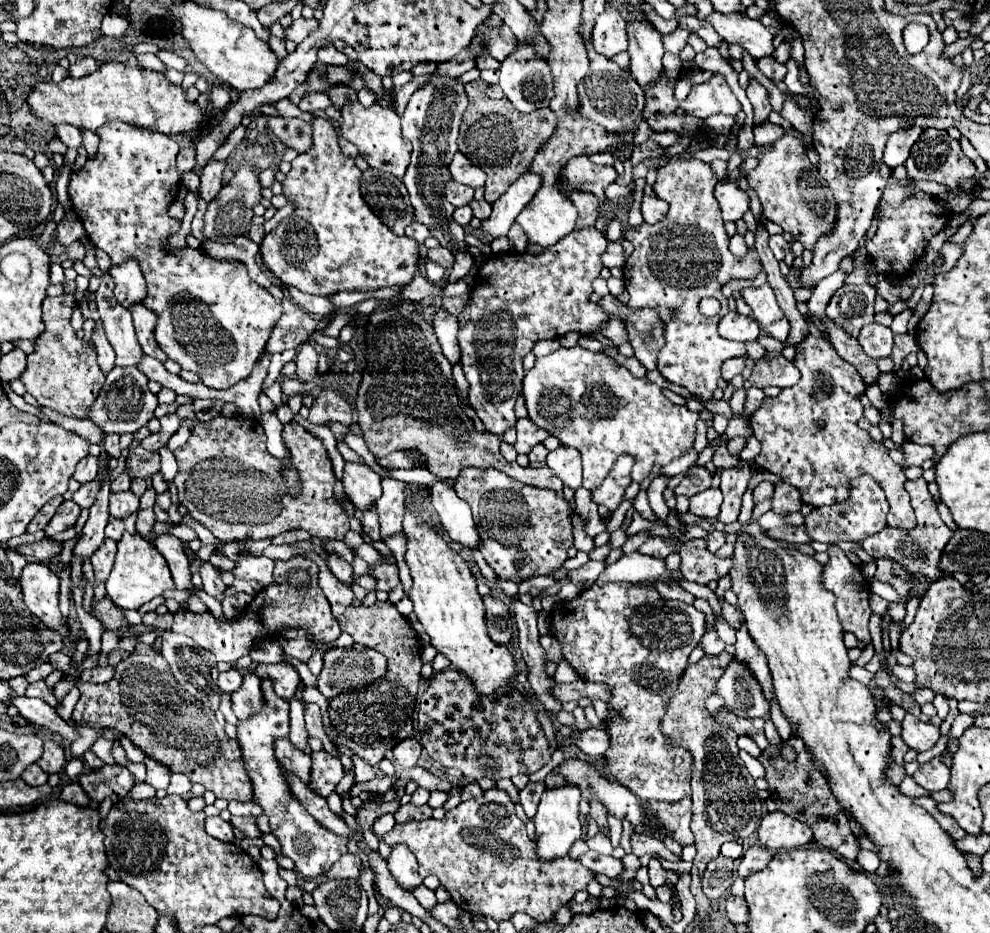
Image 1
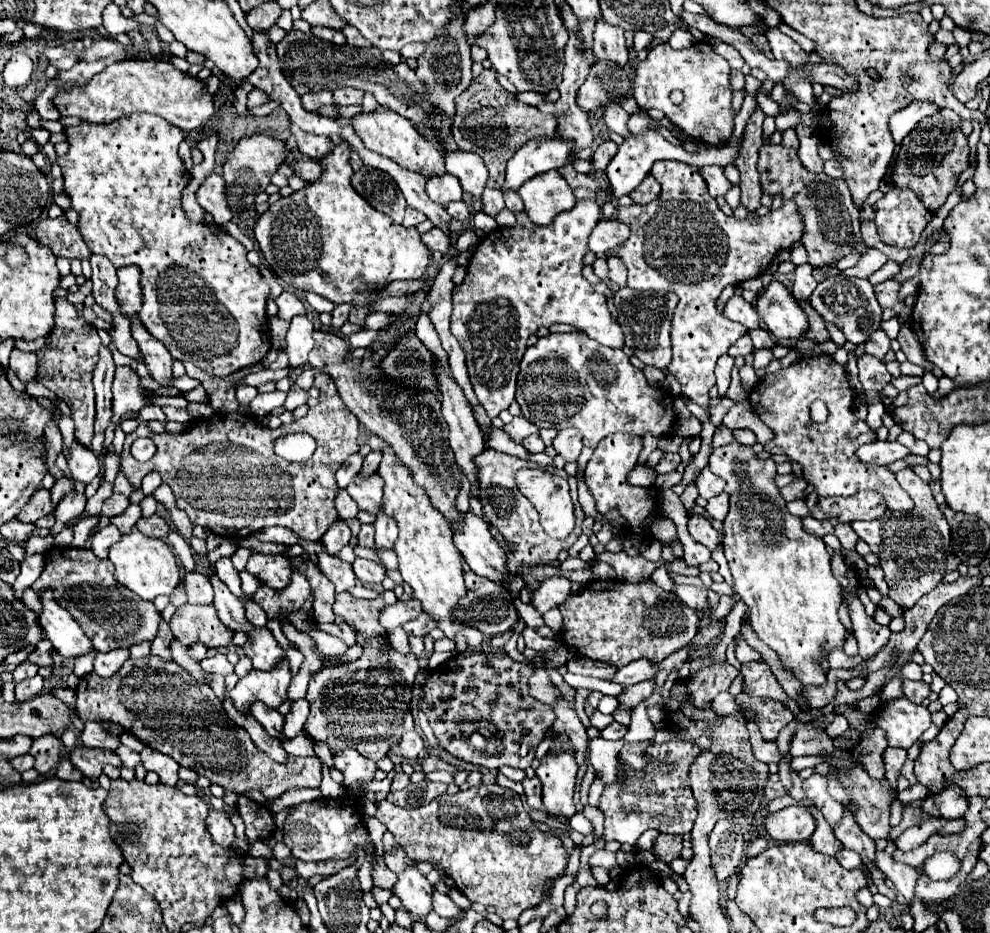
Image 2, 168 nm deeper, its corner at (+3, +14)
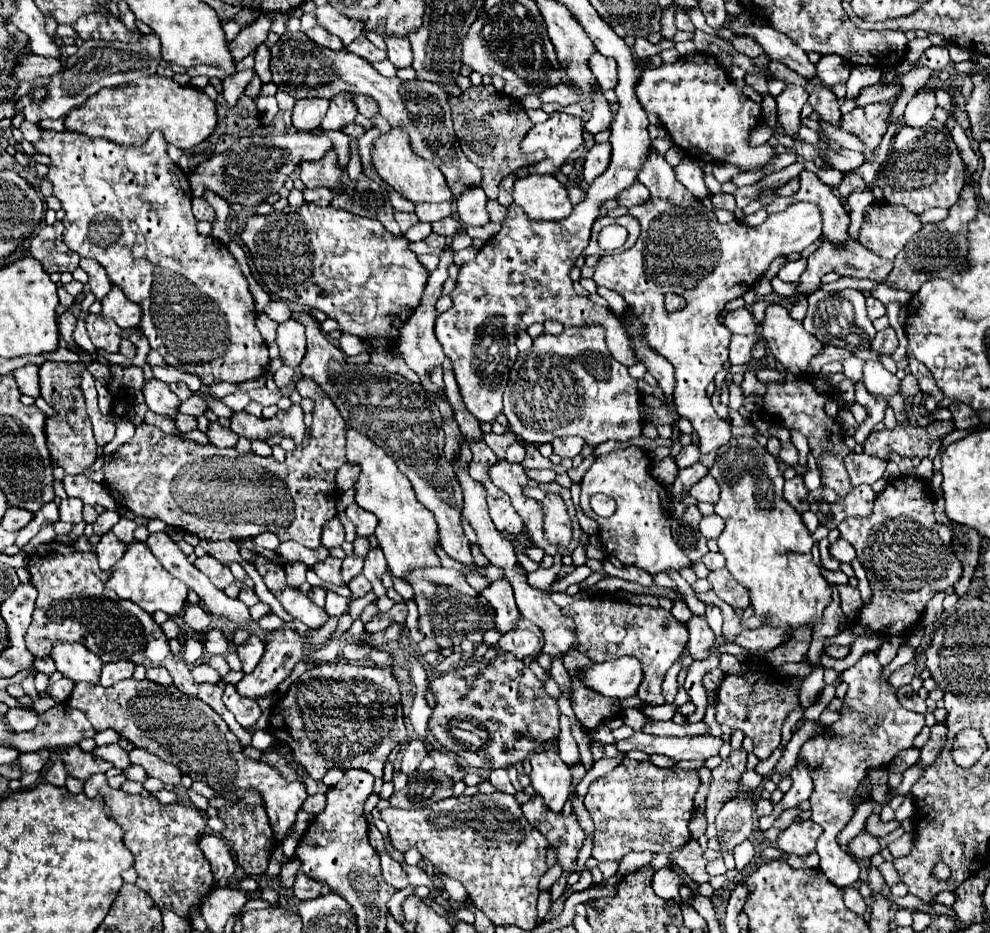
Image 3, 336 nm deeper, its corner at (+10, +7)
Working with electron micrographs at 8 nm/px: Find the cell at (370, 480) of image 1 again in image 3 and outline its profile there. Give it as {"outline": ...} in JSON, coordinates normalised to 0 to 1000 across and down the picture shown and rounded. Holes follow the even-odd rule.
{"outline":[[[356,539],[349,546],[349,552],[354,554],[354,558],[360,563],[360,571],[364,576],[374,576],[382,563],[382,554],[378,554],[376,550],[370,550],[368,546],[364,546],[360,539]]]}

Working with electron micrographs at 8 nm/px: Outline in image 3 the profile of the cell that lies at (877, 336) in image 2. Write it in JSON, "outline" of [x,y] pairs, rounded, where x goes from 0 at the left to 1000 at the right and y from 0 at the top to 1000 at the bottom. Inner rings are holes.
{"outline":[[[875,387],[873,389],[871,411],[875,413],[877,421],[889,423],[893,428],[897,428],[909,419],[909,406],[903,400],[895,398],[889,387]]]}

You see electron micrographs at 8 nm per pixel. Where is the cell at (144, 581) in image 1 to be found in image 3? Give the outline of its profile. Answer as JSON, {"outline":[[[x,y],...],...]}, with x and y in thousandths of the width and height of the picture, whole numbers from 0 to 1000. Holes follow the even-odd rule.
{"outline":[[[133,580],[129,584],[127,595],[115,606],[113,618],[111,618],[111,623],[107,623],[107,627],[113,633],[117,633],[119,640],[131,642],[137,648],[141,648],[147,657],[154,659],[156,655],[166,655],[172,661],[180,659],[188,651],[188,640],[192,633],[188,627],[184,627],[184,623],[180,623],[176,616],[168,614],[168,610],[164,610],[164,603],[141,580]]]}

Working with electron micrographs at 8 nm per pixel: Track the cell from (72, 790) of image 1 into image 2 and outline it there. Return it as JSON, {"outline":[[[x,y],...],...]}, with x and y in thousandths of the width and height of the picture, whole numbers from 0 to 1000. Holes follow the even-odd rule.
{"outline":[[[64,815],[58,823],[58,834],[62,834],[62,836],[80,836],[82,838],[84,830],[70,815]]]}

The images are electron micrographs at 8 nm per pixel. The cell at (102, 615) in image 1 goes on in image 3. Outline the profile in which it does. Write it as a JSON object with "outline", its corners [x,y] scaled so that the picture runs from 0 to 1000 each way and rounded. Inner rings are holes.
{"outline":[[[53,580],[40,584],[34,593],[30,593],[26,610],[30,614],[32,627],[38,633],[32,670],[24,683],[26,693],[34,704],[51,704],[55,689],[65,687],[85,691],[87,696],[103,704],[105,711],[133,708],[145,715],[168,715],[176,728],[178,738],[182,738],[190,747],[198,747],[210,753],[230,775],[232,783],[242,792],[242,796],[246,801],[253,798],[255,788],[244,777],[240,777],[236,766],[228,760],[228,756],[224,756],[224,738],[212,732],[196,732],[190,713],[182,704],[174,702],[170,685],[164,678],[162,670],[156,668],[156,663],[143,651],[133,644],[121,642],[113,631],[107,629],[112,612],[101,610],[97,593],[83,593],[73,584]]]}

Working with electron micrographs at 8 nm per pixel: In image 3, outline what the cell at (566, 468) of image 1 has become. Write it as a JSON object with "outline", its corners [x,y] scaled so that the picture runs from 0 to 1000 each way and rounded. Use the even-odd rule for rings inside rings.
{"outline":[[[562,468],[558,473],[558,479],[560,479],[560,486],[564,490],[576,490],[576,492],[580,492],[588,483],[590,473],[588,473],[588,468]]]}

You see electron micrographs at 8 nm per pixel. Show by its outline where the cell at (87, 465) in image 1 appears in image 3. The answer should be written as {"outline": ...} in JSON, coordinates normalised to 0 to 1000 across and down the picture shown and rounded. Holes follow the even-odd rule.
{"outline":[[[67,509],[65,511],[65,526],[69,533],[79,533],[85,537],[85,541],[103,541],[105,546],[119,546],[116,535],[111,531],[110,524],[103,518],[91,516],[87,509]]]}

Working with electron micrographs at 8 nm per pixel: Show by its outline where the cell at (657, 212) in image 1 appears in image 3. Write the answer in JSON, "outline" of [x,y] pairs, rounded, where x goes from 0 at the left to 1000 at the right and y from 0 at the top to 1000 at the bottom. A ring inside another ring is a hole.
{"outline":[[[640,196],[634,203],[630,203],[624,211],[622,211],[624,220],[628,222],[638,222],[638,220],[648,220],[648,215],[655,215],[655,203],[648,196]]]}

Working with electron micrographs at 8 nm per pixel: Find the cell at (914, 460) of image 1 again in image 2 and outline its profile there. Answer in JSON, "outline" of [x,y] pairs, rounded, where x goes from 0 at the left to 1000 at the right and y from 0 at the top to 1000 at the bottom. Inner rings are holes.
{"outline":[[[882,474],[882,476],[874,476],[866,482],[866,491],[870,491],[876,497],[888,497],[888,499],[896,499],[908,491],[914,491],[918,487],[918,482],[908,476],[908,474]]]}

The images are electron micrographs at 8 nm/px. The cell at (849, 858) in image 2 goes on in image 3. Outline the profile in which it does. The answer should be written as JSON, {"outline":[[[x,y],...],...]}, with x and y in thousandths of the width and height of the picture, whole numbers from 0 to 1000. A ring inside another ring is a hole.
{"outline":[[[885,700],[871,702],[865,713],[851,721],[851,728],[857,732],[857,743],[853,745],[853,758],[846,762],[848,771],[816,792],[806,807],[806,816],[814,818],[822,837],[818,878],[832,886],[824,910],[828,916],[828,934],[838,946],[859,951],[867,944],[869,929],[863,919],[846,908],[844,895],[863,874],[861,856],[867,841],[877,833],[877,824],[897,822],[911,803],[917,803],[933,779],[933,766],[921,764],[907,753],[905,738],[897,730],[891,730],[891,713],[887,711]]]}

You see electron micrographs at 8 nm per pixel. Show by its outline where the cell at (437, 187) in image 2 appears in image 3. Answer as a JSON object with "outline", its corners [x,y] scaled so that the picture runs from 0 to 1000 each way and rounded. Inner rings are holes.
{"outline":[[[426,218],[426,220],[420,220],[418,228],[422,230],[424,237],[438,239],[438,237],[444,237],[444,235],[457,230],[457,218],[442,218],[442,220]]]}

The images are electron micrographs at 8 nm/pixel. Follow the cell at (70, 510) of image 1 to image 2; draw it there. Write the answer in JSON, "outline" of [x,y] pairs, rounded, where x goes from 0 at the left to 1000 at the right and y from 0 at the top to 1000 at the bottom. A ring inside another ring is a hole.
{"outline":[[[72,527],[66,534],[62,534],[62,538],[54,547],[54,551],[56,551],[56,564],[52,566],[52,573],[59,573],[62,570],[62,566],[70,557],[78,555],[86,547],[86,538],[88,538],[86,529],[80,529],[80,527]]]}

